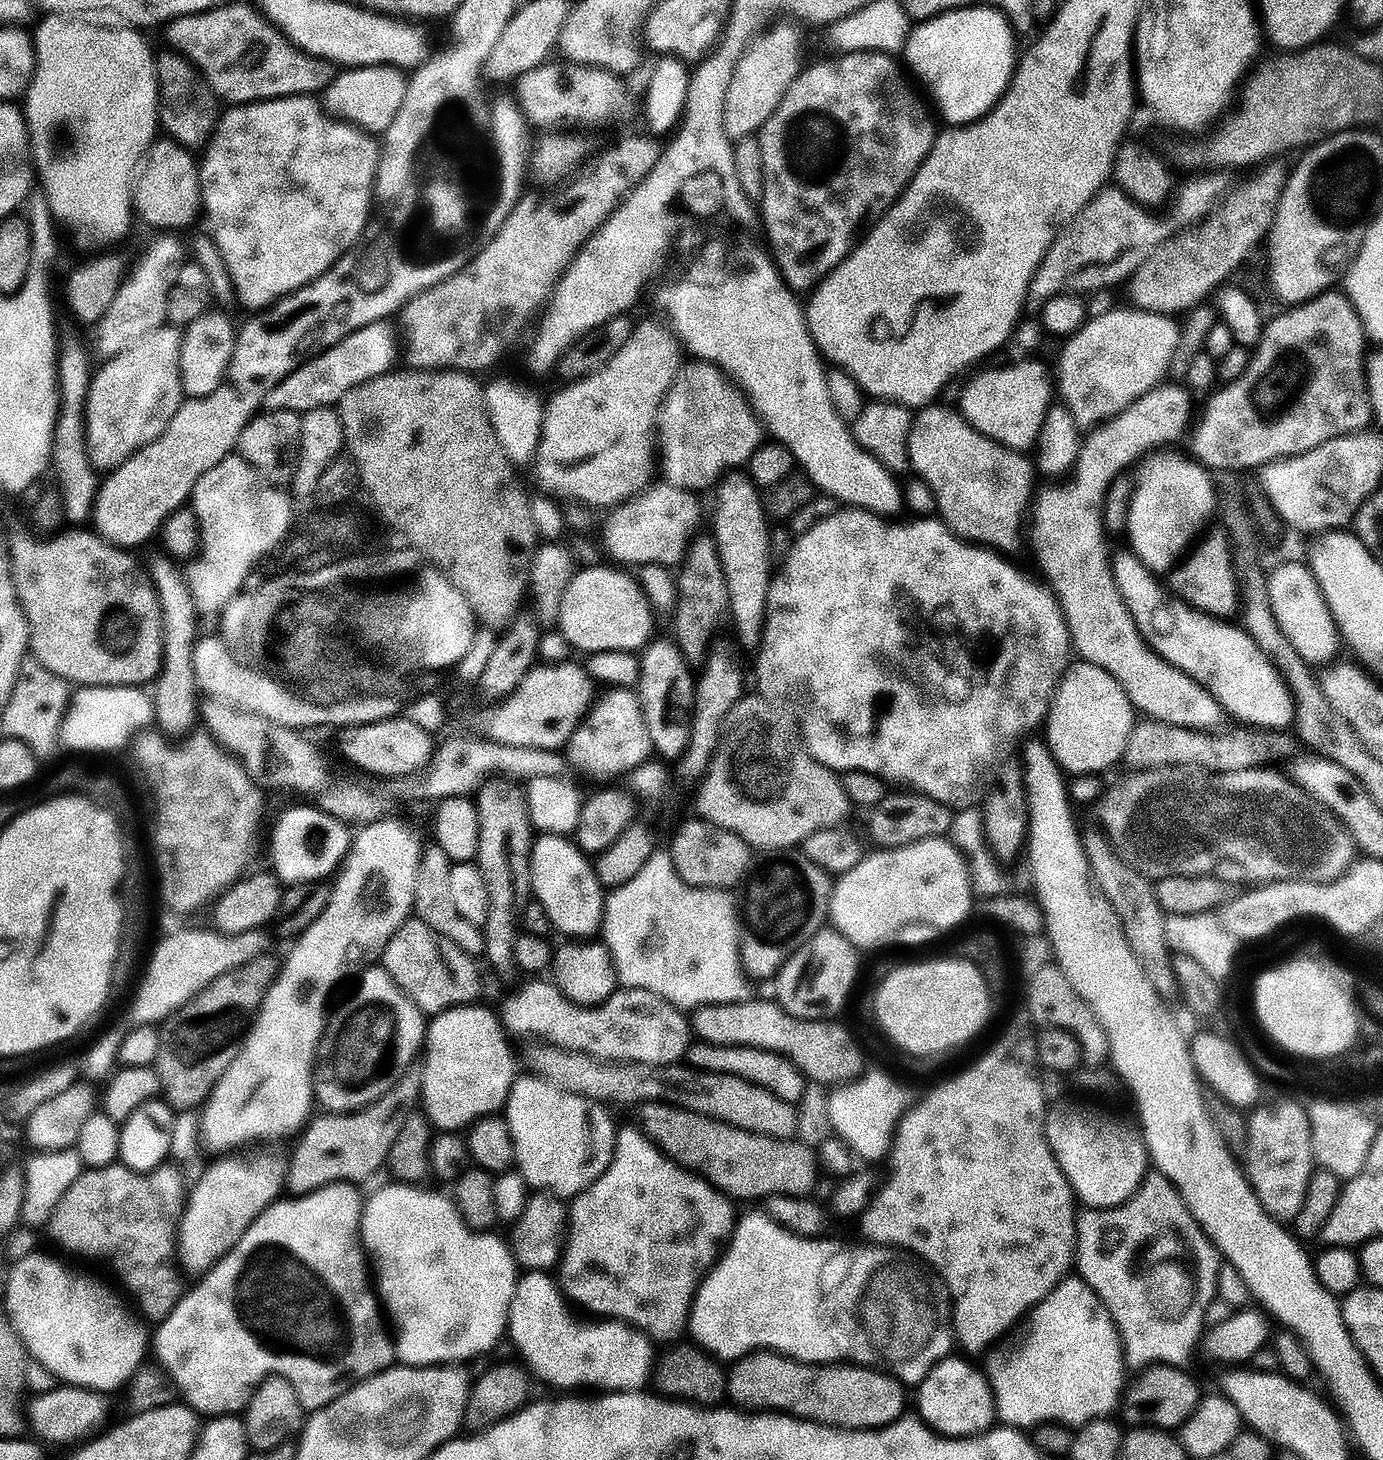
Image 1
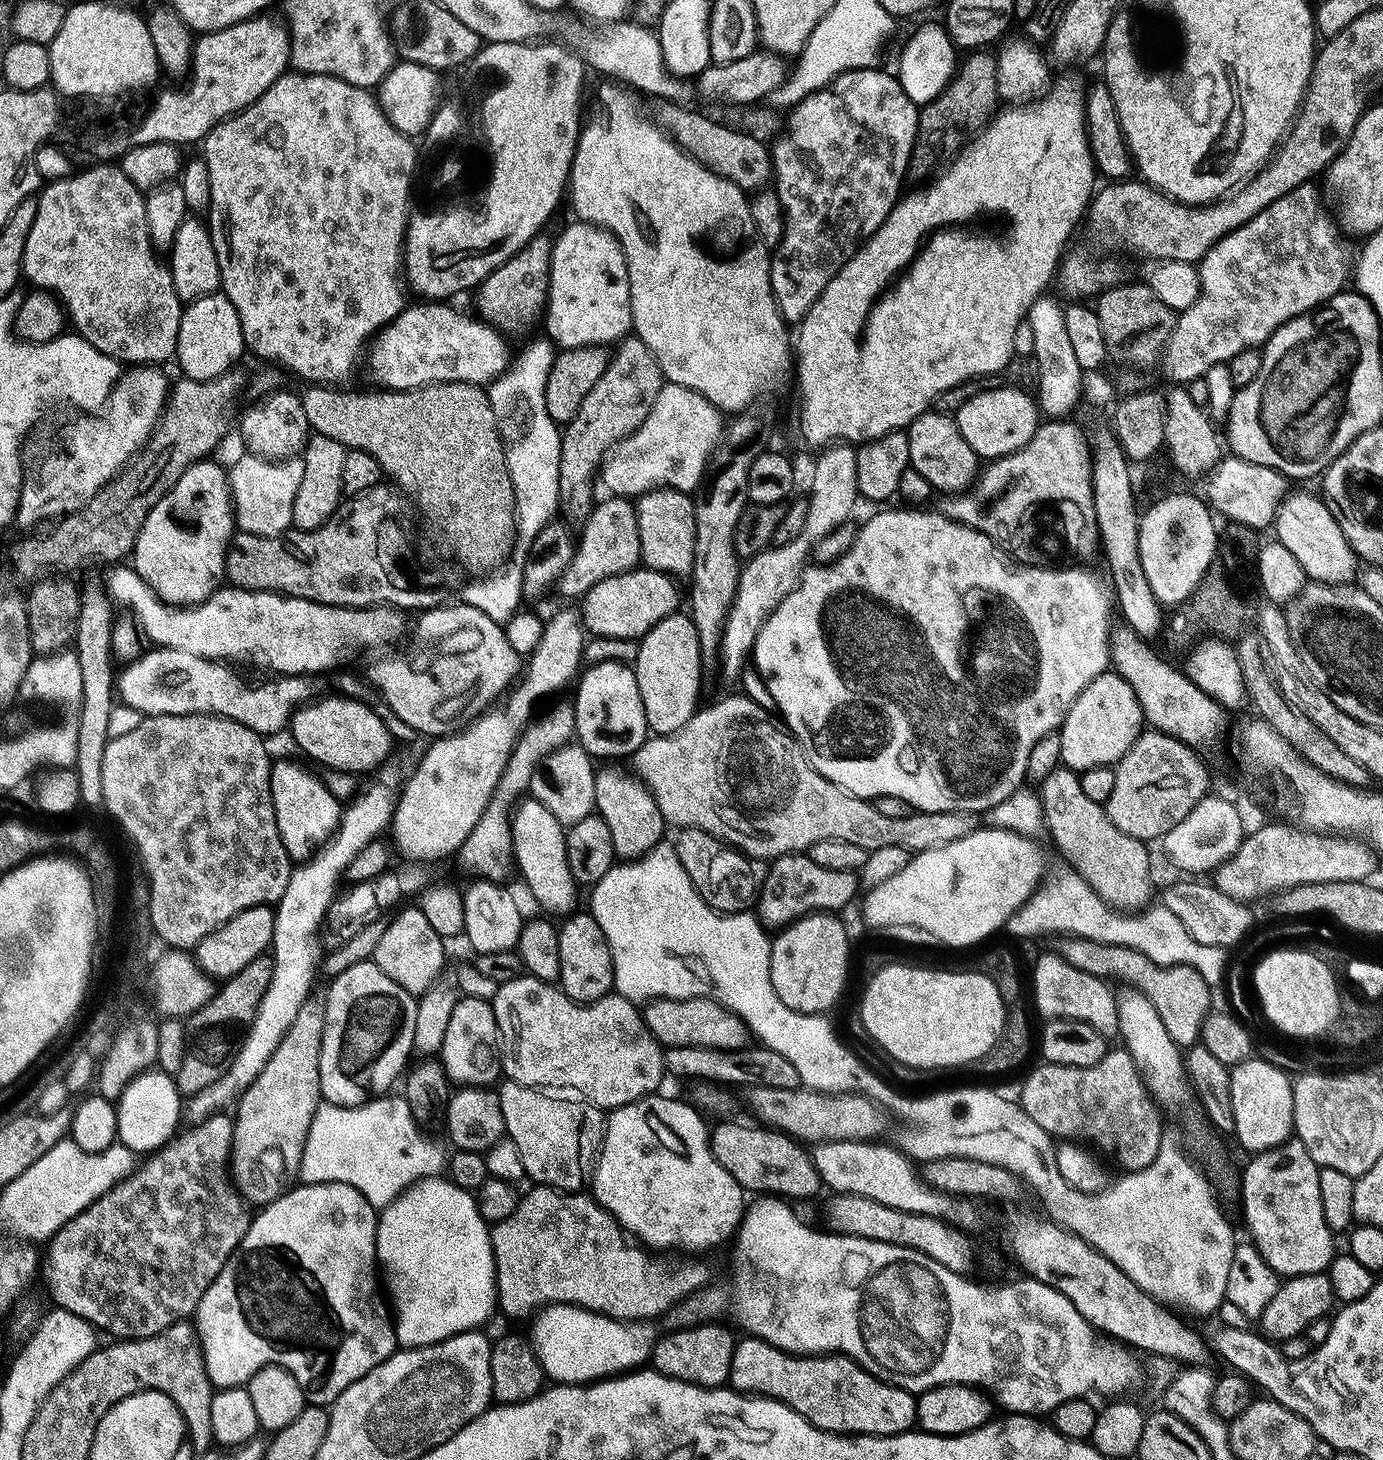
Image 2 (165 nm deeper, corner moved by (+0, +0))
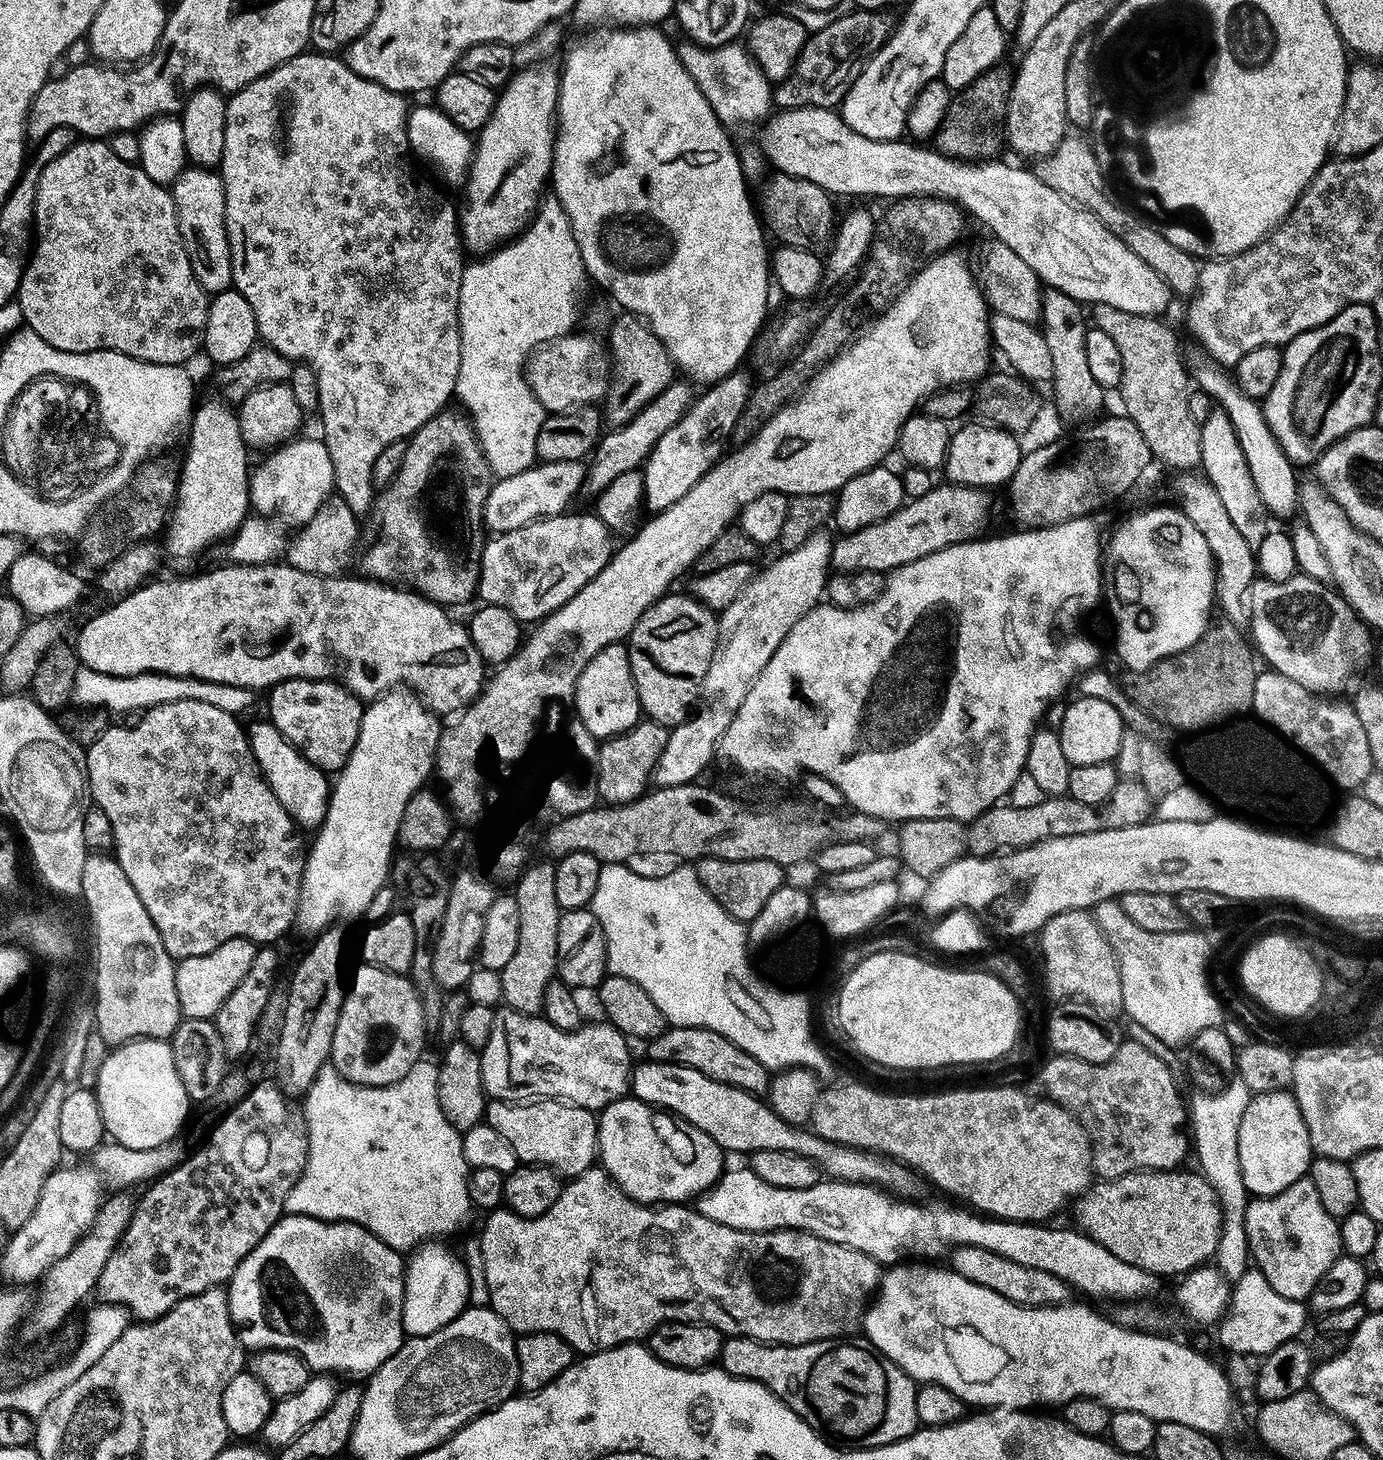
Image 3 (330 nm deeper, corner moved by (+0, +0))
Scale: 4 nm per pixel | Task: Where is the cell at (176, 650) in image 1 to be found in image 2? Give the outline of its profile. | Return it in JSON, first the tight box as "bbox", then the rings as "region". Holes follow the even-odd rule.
{"bbox":[131,458,236,604],"region":[[[205,458],[193,462],[169,492],[158,498],[158,506],[146,514],[146,522],[142,522],[132,547],[131,567],[166,604],[201,604],[225,583],[228,546],[232,543],[236,518],[225,465],[214,461]]]}

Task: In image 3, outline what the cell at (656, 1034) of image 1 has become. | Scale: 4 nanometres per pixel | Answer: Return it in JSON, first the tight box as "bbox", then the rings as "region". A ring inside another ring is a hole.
{"bbox":[479,1006,634,1110],"region":[[[507,1006],[497,1007],[495,1014],[490,1038],[486,1038],[484,1047],[479,1049],[484,1090],[492,1100],[528,1102],[533,1098],[563,1098],[580,1108],[602,1110],[629,1091],[634,1059],[628,1053],[629,1041],[613,1024],[585,1023],[573,1031],[564,1032],[540,1014],[518,1012]]]}

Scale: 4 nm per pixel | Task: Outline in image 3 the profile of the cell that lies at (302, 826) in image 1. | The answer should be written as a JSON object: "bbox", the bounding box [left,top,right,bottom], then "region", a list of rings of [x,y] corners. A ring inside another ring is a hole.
{"bbox":[246,718,330,829],"region":[[[261,718],[257,724],[248,724],[246,728],[248,741],[252,747],[254,758],[258,762],[261,774],[266,778],[270,790],[274,790],[274,798],[286,806],[286,814],[297,825],[304,828],[319,829],[328,809],[330,780],[324,771],[316,768],[306,757],[282,735],[267,718]]]}

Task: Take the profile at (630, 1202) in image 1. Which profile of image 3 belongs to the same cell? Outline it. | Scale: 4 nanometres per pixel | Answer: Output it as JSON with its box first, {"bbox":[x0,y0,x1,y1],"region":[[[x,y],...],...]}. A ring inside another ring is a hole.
{"bbox":[596,1098,726,1206],"region":[[[621,1098],[612,1104],[607,1104],[606,1107],[602,1109],[598,1116],[596,1147],[598,1149],[599,1163],[602,1165],[604,1171],[608,1173],[608,1177],[632,1200],[639,1200],[642,1204],[651,1204],[653,1206],[679,1204],[699,1197],[700,1193],[707,1192],[709,1188],[716,1185],[717,1180],[720,1179],[726,1168],[726,1165],[724,1165],[724,1159],[726,1159],[725,1153],[710,1137],[706,1134],[702,1134],[702,1130],[698,1130],[692,1124],[686,1123],[685,1120],[673,1116],[671,1112],[663,1111],[651,1104],[643,1104],[643,1102],[635,1098]]]}

